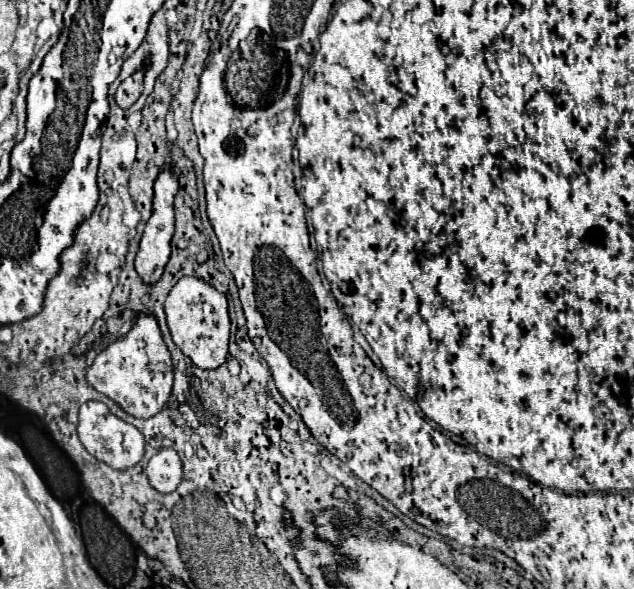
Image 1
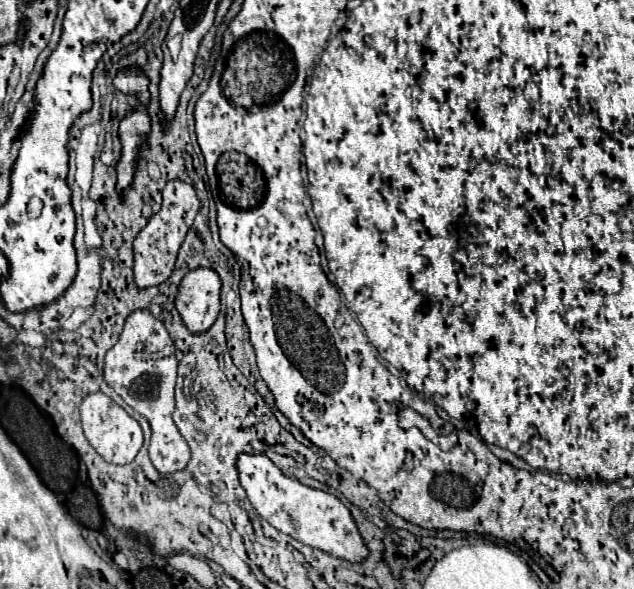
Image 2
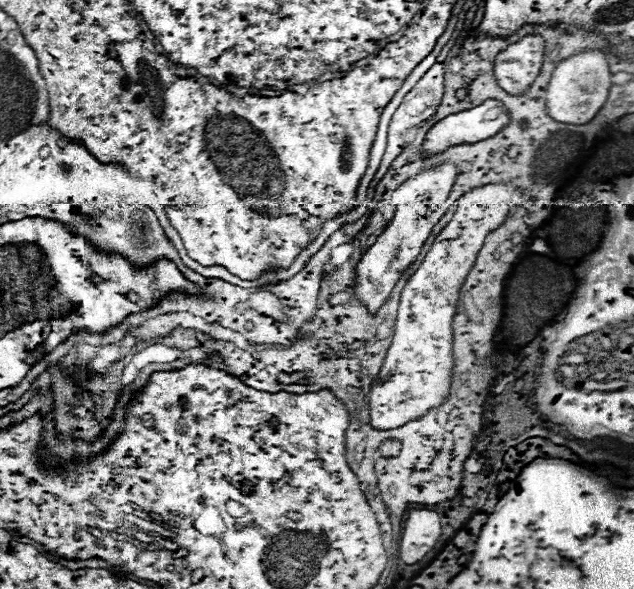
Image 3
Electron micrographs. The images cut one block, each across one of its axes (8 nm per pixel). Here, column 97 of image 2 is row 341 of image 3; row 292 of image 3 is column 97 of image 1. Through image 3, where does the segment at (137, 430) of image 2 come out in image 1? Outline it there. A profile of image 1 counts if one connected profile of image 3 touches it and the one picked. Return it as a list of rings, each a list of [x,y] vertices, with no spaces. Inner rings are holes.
[[[86,402],[80,406],[80,422],[78,422],[78,436],[80,436],[80,442],[84,444],[84,448],[96,456],[98,460],[106,462],[108,466],[116,468],[116,470],[126,470],[134,464],[140,462],[140,458],[144,456],[144,446],[146,446],[146,440],[142,436],[142,432],[120,420],[118,416],[114,416],[106,404],[102,402]]]

